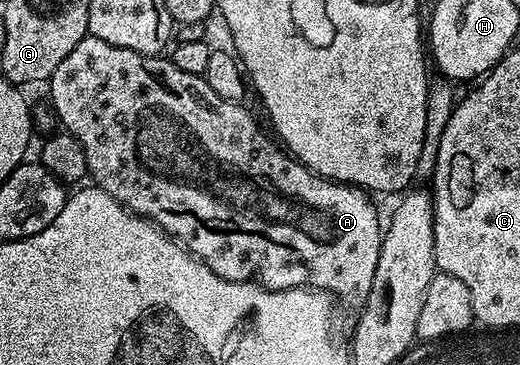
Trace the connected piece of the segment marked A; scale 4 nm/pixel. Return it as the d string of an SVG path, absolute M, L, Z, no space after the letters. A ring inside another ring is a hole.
M89 35L80 40L78 47L74 47L74 51L70 51L70 55L62 59L62 63L58 63L46 88L52 92L50 108L55 120L59 124L61 121L64 124L61 126L70 135L74 135L74 139L82 143L82 151L86 151L88 177L96 180L93 181L95 188L106 191L118 204L137 217L152 221L162 232L183 245L196 260L214 271L214 275L218 275L223 281L255 281L264 289L323 289L325 293L332 294L333 298L340 300L341 297L348 305L363 306L374 283L374 267L378 267L382 240L382 217L380 221L371 199L368 198L371 196L357 186L330 181L307 169L301 161L285 152L271 136L268 138L260 130L259 123L243 109L243 104L222 99L222 95L214 95L201 74L182 71L167 56L147 57L129 49L114 47Z

